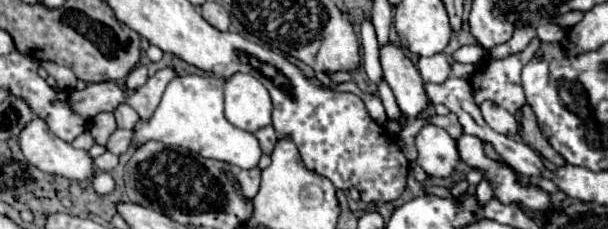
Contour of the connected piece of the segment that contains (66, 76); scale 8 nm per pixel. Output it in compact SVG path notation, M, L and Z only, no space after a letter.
M40 62L40 66L42 66L50 76L56 78L60 90L74 90L78 78L74 76L74 72L72 72L70 68L60 66L60 64L56 64L56 62Z

